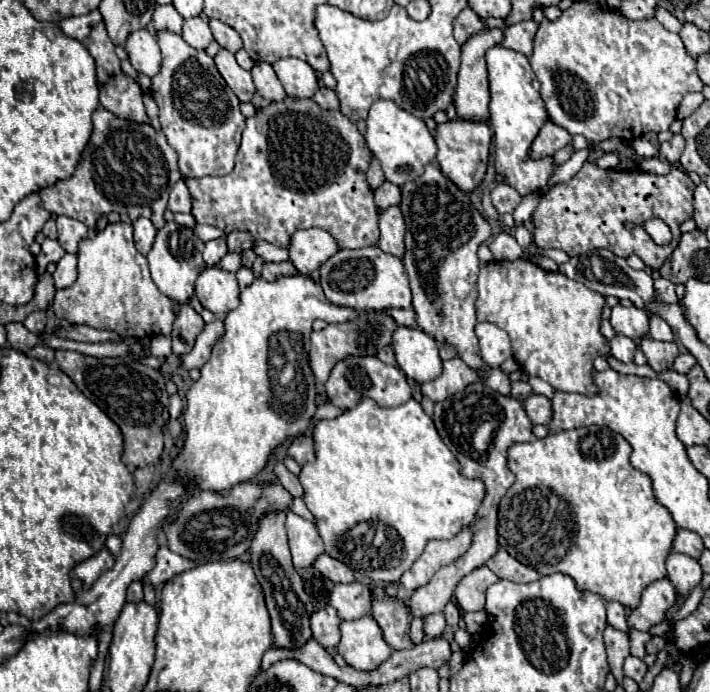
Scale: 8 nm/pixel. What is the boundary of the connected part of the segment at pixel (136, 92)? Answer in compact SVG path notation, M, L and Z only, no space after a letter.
M110 78L106 84L100 84L100 106L110 110L112 114L132 120L132 122L148 122L144 102L142 102L142 92L136 80L128 78L128 90L118 92L114 80Z

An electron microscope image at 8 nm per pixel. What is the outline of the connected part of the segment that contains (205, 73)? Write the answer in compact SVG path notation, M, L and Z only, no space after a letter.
M156 32L162 52L162 68L152 76L152 98L160 108L162 132L178 154L178 168L184 178L224 176L232 172L246 118L240 114L240 100L224 84L214 60L188 46L180 34Z

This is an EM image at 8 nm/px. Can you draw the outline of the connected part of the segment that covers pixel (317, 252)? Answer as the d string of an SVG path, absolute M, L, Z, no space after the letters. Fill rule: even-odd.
M322 228L296 230L290 236L290 246L288 246L290 262L296 266L300 274L310 274L338 250L340 248L336 240L332 240L332 236Z

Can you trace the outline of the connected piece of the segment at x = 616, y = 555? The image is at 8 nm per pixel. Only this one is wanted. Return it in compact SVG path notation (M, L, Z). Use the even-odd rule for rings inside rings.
M600 426L562 430L556 434L548 434L546 438L538 438L534 442L524 442L524 444L514 444L512 448L508 448L508 468L516 476L516 480L510 486L510 490L506 492L506 496L500 500L500 506L498 506L498 542L500 542L500 548L504 548L518 562L522 562L524 566L528 566L540 574L554 574L554 572L568 574L576 582L578 590L596 592L606 600L616 600L616 602L624 604L626 608L636 608L636 604L640 602L642 590L648 584L666 576L664 560L672 550L672 540L676 536L676 524L674 524L670 512L654 500L652 482L648 480L648 476L644 476L642 472L636 472L630 466L630 454L632 454L632 448L620 434L612 432L610 428L600 428Z

